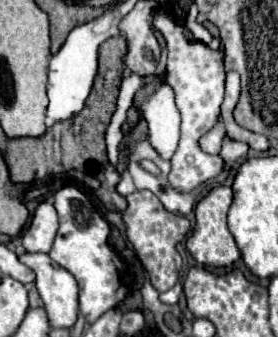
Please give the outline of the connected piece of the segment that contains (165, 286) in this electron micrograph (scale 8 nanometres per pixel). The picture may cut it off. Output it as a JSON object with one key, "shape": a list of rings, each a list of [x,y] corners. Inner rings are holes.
{"shape":[[[148,190],[134,192],[126,200],[128,200],[128,208],[124,210],[122,216],[124,216],[126,228],[128,228],[128,240],[132,242],[132,246],[136,248],[138,258],[142,260],[144,268],[148,270],[152,286],[158,292],[166,292],[178,282],[178,276],[180,276],[178,268],[182,264],[182,258],[176,252],[176,244],[182,242],[184,236],[188,234],[190,220],[186,216],[182,216],[182,214],[168,212],[162,206],[162,202]]]}

